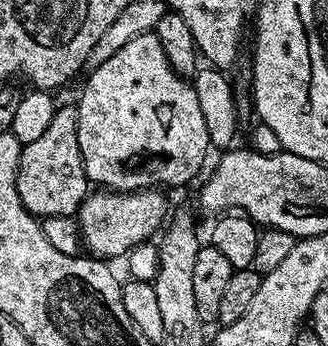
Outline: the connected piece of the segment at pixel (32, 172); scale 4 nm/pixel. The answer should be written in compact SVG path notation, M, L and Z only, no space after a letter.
M73 104L55 108L44 135L23 144L18 164L18 194L22 206L39 219L56 215L73 217L81 209L88 196L88 182L80 153L78 110Z

